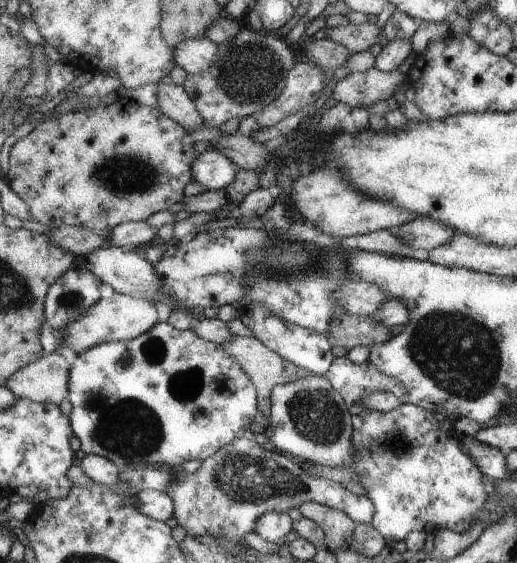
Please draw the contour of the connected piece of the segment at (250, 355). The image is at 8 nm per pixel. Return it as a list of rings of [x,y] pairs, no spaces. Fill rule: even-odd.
[[[234,335],[234,338],[226,344],[219,344],[224,347],[228,354],[232,355],[244,369],[244,374],[248,374],[248,378],[255,383],[255,389],[259,390],[259,417],[256,418],[256,424],[262,424],[266,426],[266,420],[268,420],[268,410],[270,408],[272,390],[280,384],[288,384],[288,382],[298,381],[300,378],[307,378],[311,373],[308,370],[300,366],[296,366],[295,363],[288,362],[281,355],[276,354],[276,351],[270,350],[267,346],[264,346],[260,339],[255,339],[250,336]]]

